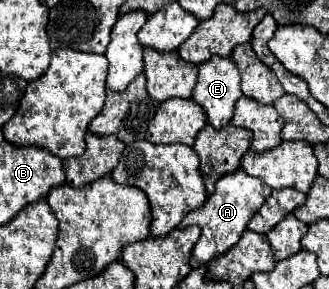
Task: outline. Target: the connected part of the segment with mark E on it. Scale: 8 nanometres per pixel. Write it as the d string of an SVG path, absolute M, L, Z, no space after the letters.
M211 58L211 62L199 66L199 78L191 98L205 110L207 124L215 130L231 122L241 96L239 70L231 58Z

